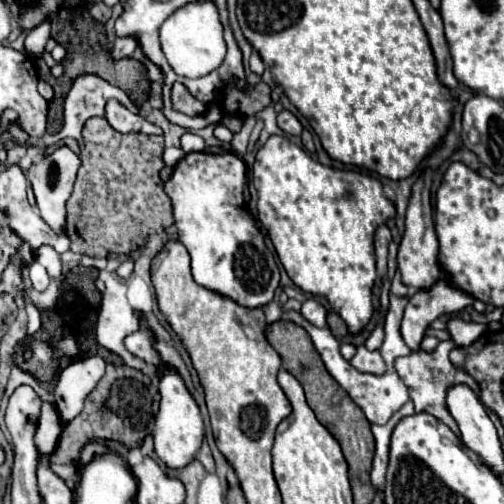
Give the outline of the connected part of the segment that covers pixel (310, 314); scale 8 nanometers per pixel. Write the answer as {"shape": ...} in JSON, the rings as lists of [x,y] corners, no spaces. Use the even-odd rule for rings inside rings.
{"shape":[[[314,299],[304,301],[300,313],[302,313],[312,325],[316,325],[316,327],[326,327],[326,325],[328,325],[328,323],[326,323],[326,309],[324,309],[318,301],[314,301]]]}

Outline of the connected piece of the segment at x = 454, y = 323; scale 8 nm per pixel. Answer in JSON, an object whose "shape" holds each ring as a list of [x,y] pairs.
{"shape":[[[452,319],[448,323],[448,333],[452,337],[452,341],[458,347],[468,347],[470,343],[474,343],[484,329],[488,329],[488,323],[474,323],[474,321],[462,321],[462,319]]]}

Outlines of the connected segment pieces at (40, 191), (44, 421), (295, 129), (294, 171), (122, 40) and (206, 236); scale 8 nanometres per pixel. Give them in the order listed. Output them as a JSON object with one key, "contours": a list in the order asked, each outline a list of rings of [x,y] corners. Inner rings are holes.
{"contours":[[[[66,145],[54,149],[54,153],[46,155],[40,163],[34,163],[30,169],[28,169],[28,179],[32,183],[32,189],[34,189],[34,195],[36,195],[36,203],[38,203],[38,209],[40,209],[40,215],[42,219],[58,233],[64,233],[64,217],[66,217],[66,201],[72,193],[72,187],[74,187],[74,181],[76,181],[76,173],[80,169],[82,161],[80,157]]],[[[44,401],[42,415],[40,415],[38,429],[36,429],[36,447],[40,449],[40,453],[52,453],[58,443],[60,433],[62,433],[62,419],[54,403]]],[[[290,111],[278,113],[278,127],[280,127],[284,133],[288,133],[288,135],[300,135],[300,133],[302,133],[300,121],[298,121]]],[[[272,135],[256,153],[252,183],[258,191],[258,219],[266,227],[288,277],[306,293],[326,297],[330,307],[346,321],[350,333],[362,331],[372,317],[372,289],[376,279],[374,233],[396,215],[394,201],[384,195],[382,183],[370,175],[324,167],[280,135]]],[[[118,37],[112,45],[112,57],[114,59],[122,59],[122,57],[130,57],[134,53],[134,49],[138,47],[138,41],[134,37]]],[[[186,153],[166,181],[166,193],[174,205],[178,239],[192,257],[194,281],[252,309],[272,301],[280,271],[256,219],[244,205],[244,185],[246,165],[236,153]]]]}

